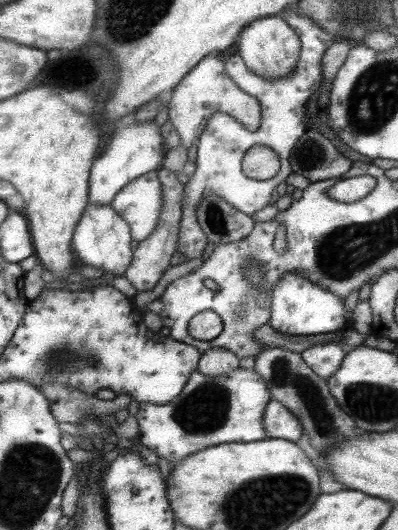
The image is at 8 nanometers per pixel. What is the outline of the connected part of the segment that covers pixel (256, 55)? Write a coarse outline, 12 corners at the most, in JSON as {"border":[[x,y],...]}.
{"border":[[267,16],[239,34],[237,55],[271,81],[302,49],[285,20]]}

